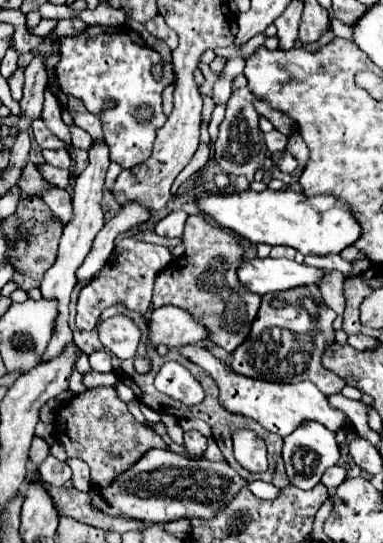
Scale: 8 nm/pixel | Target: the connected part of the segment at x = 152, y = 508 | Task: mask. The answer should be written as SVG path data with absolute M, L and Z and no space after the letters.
M166 450L146 452L128 472L116 478L106 490L90 488L92 504L110 516L126 516L144 522L172 522L172 520L210 520L240 492L248 482L228 464L192 460Z

